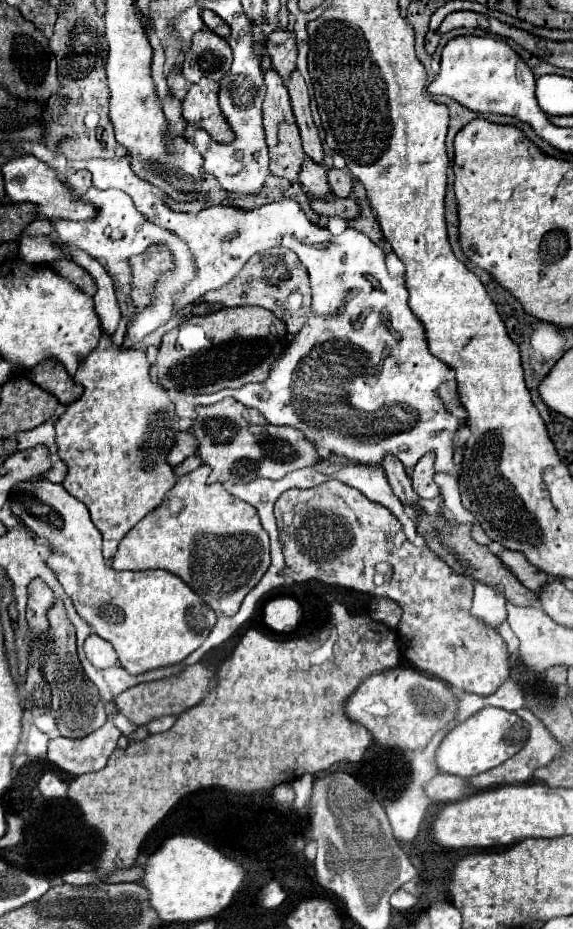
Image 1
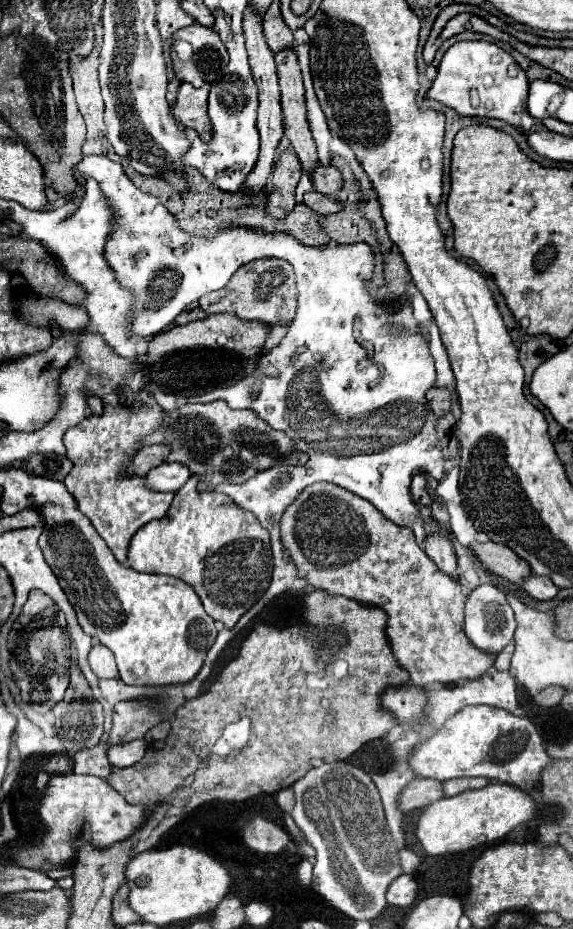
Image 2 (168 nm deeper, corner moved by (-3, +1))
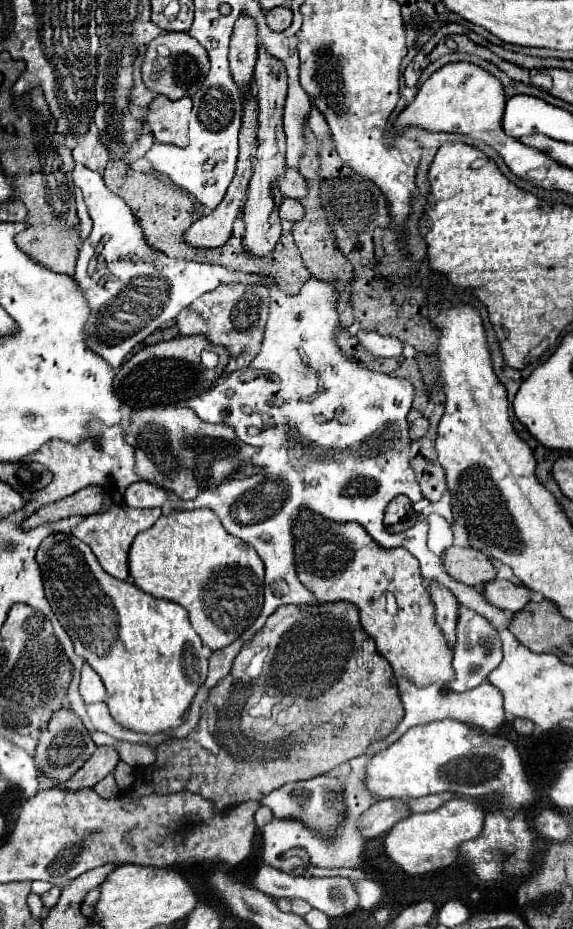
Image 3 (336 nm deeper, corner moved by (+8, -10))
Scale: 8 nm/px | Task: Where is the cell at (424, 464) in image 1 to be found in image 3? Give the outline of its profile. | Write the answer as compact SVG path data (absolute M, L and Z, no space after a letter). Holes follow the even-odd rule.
M397 496L385 510L385 526L391 532L403 532L417 522L417 514L407 496Z

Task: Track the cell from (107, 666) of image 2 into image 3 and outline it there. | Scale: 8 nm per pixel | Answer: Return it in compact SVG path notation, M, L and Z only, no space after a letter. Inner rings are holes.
M87 662L81 668L81 686L79 686L79 692L81 692L83 700L85 700L85 704L101 702L101 700L107 698L103 680L99 678L99 674Z

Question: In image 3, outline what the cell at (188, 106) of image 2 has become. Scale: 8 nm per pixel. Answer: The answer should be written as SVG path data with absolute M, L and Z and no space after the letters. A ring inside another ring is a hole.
M155 96L155 100L149 106L149 114L145 116L145 122L151 126L151 132L157 142L185 148L189 144L189 114L191 98L171 100L167 96Z

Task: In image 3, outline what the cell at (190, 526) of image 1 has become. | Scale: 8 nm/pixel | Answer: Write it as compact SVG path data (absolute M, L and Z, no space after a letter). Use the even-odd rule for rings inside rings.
M209 508L171 510L163 514L149 530L135 536L129 550L129 576L133 584L157 598L181 604L189 612L195 632L211 650L229 646L259 616L263 604L263 572L263 562L255 548L231 536Z

